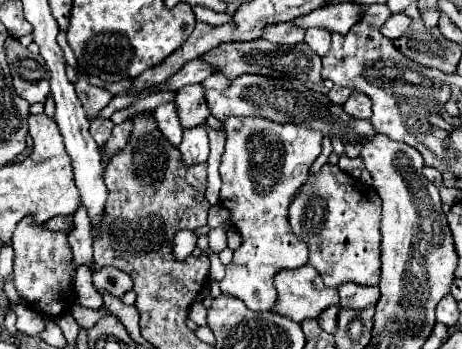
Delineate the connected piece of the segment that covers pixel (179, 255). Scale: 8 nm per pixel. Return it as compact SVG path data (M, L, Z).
M188 229L184 231L178 231L178 235L174 237L174 255L176 259L184 259L188 257L196 247L196 235Z

